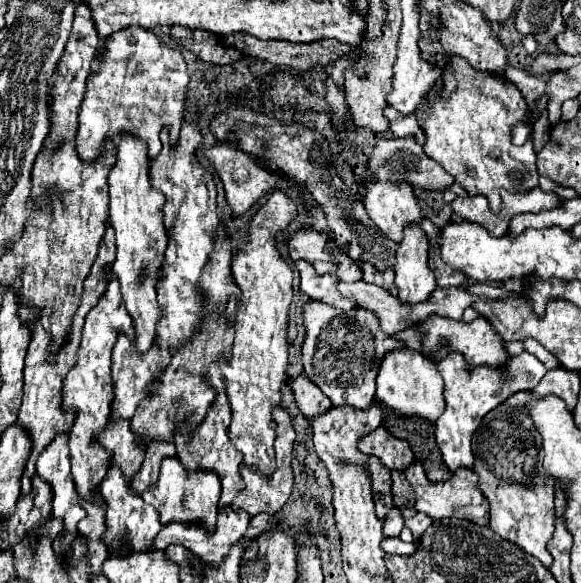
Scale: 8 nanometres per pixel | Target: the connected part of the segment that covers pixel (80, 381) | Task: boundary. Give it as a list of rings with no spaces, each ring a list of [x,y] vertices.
[[[108,269],[108,287],[106,293],[98,299],[98,303],[88,311],[86,323],[82,327],[82,341],[78,349],[78,359],[64,381],[64,405],[66,409],[76,407],[76,419],[70,429],[70,457],[72,457],[72,479],[76,491],[84,499],[92,499],[92,493],[98,491],[108,465],[110,451],[106,451],[98,439],[96,431],[106,427],[110,417],[110,399],[114,399],[114,383],[110,383],[112,371],[112,347],[118,339],[118,333],[126,333],[134,341],[134,325],[124,307],[120,295],[120,283],[116,275]]]

